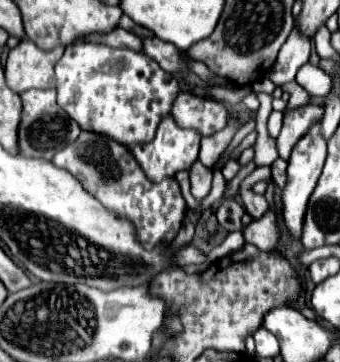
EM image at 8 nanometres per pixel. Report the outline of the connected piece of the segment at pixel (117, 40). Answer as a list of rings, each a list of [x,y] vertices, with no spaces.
[[[115,28],[111,34],[105,34],[105,36],[89,36],[87,40],[89,42],[101,42],[101,44],[107,44],[113,48],[129,48],[135,52],[143,50],[143,40],[139,36],[135,36],[133,32],[123,30],[123,28]]]

